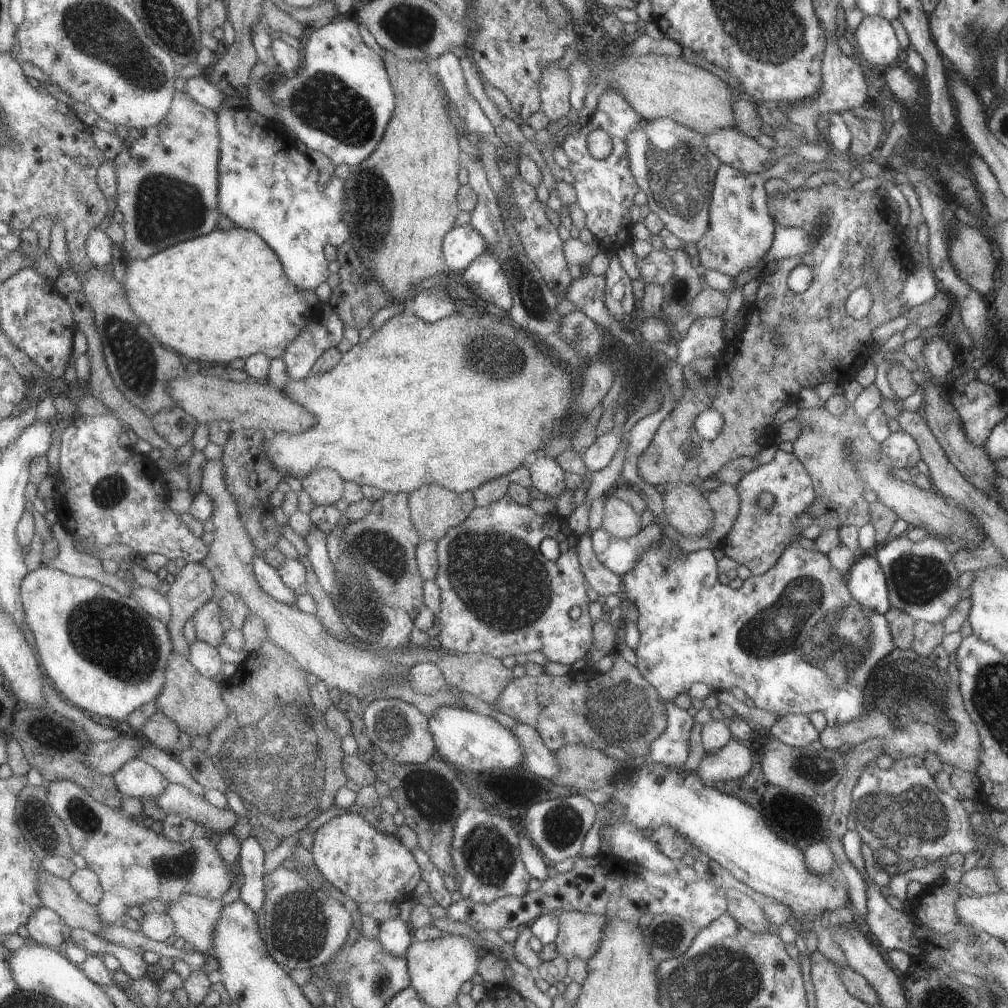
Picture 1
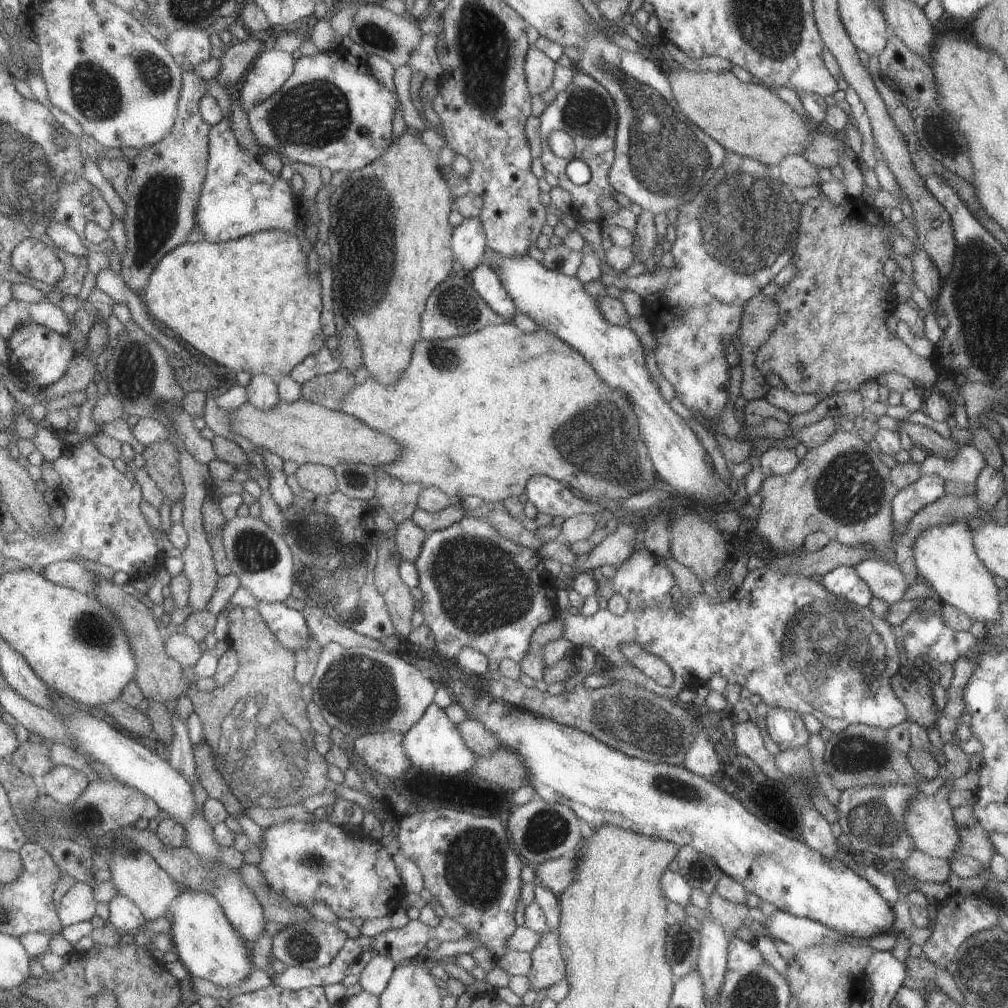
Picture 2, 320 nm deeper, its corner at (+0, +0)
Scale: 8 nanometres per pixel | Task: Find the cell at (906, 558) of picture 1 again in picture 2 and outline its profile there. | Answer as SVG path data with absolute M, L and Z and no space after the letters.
M873 558L861 560L852 568L865 582L872 596L883 600L887 605L897 603L907 588L900 568L895 564L891 565Z

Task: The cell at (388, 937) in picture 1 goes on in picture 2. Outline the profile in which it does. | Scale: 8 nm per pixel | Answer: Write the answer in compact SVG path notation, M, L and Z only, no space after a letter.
M375 954L358 976L357 983L363 991L369 992L373 996L380 996L389 982L394 968L395 963L391 958Z

